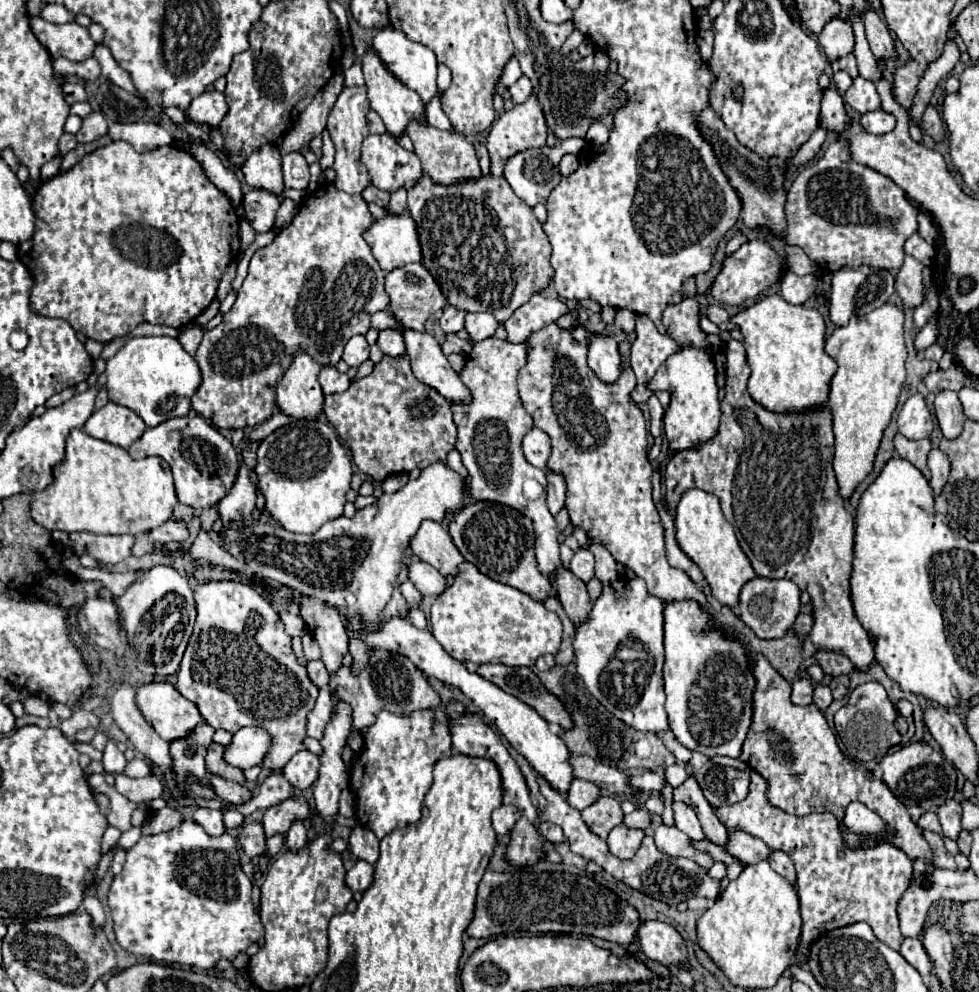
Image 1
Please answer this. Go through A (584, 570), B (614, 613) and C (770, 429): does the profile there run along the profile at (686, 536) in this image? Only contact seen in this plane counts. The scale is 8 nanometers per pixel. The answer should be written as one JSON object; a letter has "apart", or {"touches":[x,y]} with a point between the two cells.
{"A":"apart","B":"apart","C":{"touches":[725,519]}}

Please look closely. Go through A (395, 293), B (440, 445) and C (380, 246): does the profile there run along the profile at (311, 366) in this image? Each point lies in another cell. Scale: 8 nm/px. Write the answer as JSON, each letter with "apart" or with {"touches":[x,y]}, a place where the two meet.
{"A":"apart","B":{"touches":[322,403]},"C":"apart"}

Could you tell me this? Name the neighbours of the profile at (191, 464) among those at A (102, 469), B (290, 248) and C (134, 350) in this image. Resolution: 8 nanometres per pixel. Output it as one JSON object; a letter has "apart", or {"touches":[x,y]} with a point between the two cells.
{"A":{"touches":[165,461]},"B":{"touches":[206,420]},"C":{"touches":[168,419]}}

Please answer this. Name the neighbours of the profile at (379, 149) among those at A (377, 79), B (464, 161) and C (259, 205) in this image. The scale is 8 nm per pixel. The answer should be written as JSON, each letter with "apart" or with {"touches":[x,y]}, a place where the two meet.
{"A":{"touches":[392,135]},"B":{"touches":[420,161]},"C":"apart"}

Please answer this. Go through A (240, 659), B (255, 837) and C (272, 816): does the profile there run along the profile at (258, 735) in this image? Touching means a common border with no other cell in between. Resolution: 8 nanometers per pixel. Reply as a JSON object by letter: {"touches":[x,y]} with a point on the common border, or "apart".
{"A":{"touches":[263,729]},"B":"apart","C":"apart"}

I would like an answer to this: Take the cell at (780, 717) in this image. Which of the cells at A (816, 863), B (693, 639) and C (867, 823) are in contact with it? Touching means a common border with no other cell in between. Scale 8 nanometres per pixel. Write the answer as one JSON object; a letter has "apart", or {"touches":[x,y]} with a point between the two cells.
{"A":{"touches":[829,813]},"B":{"touches":[751,699]},"C":{"touches":[871,811]}}

